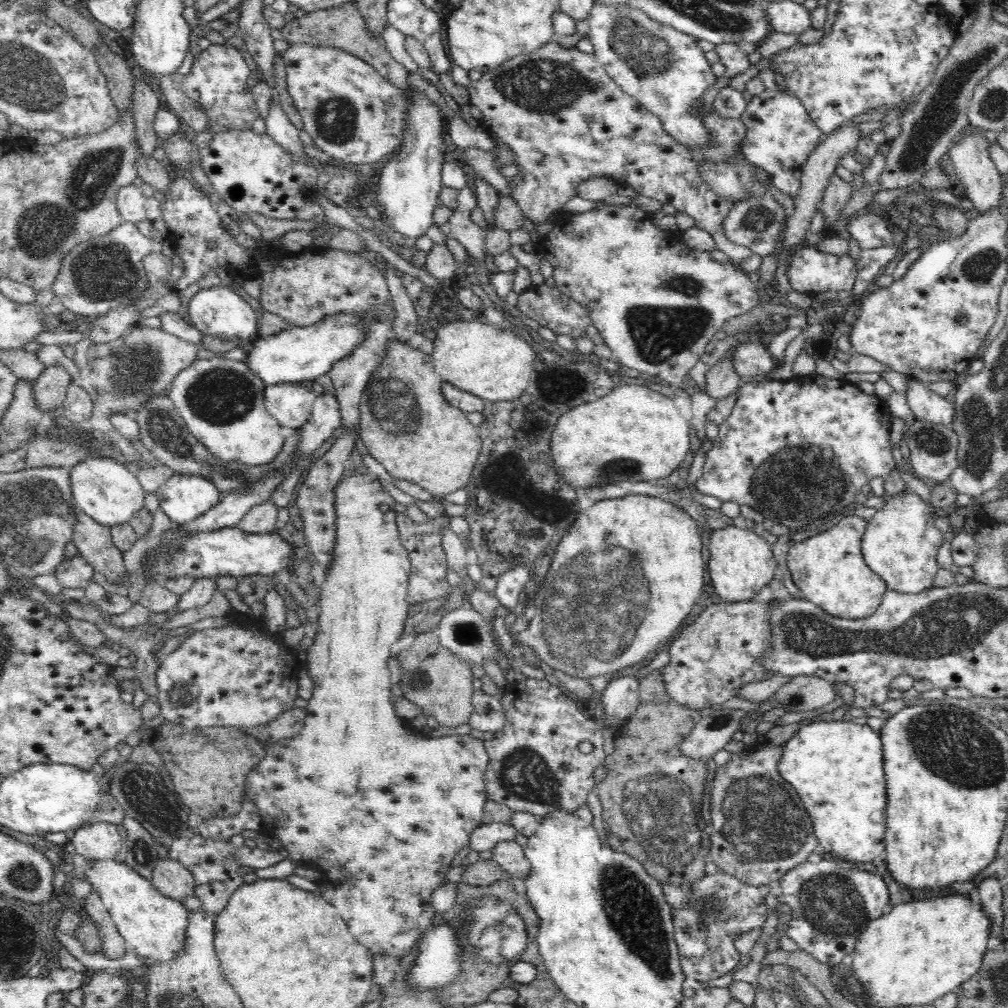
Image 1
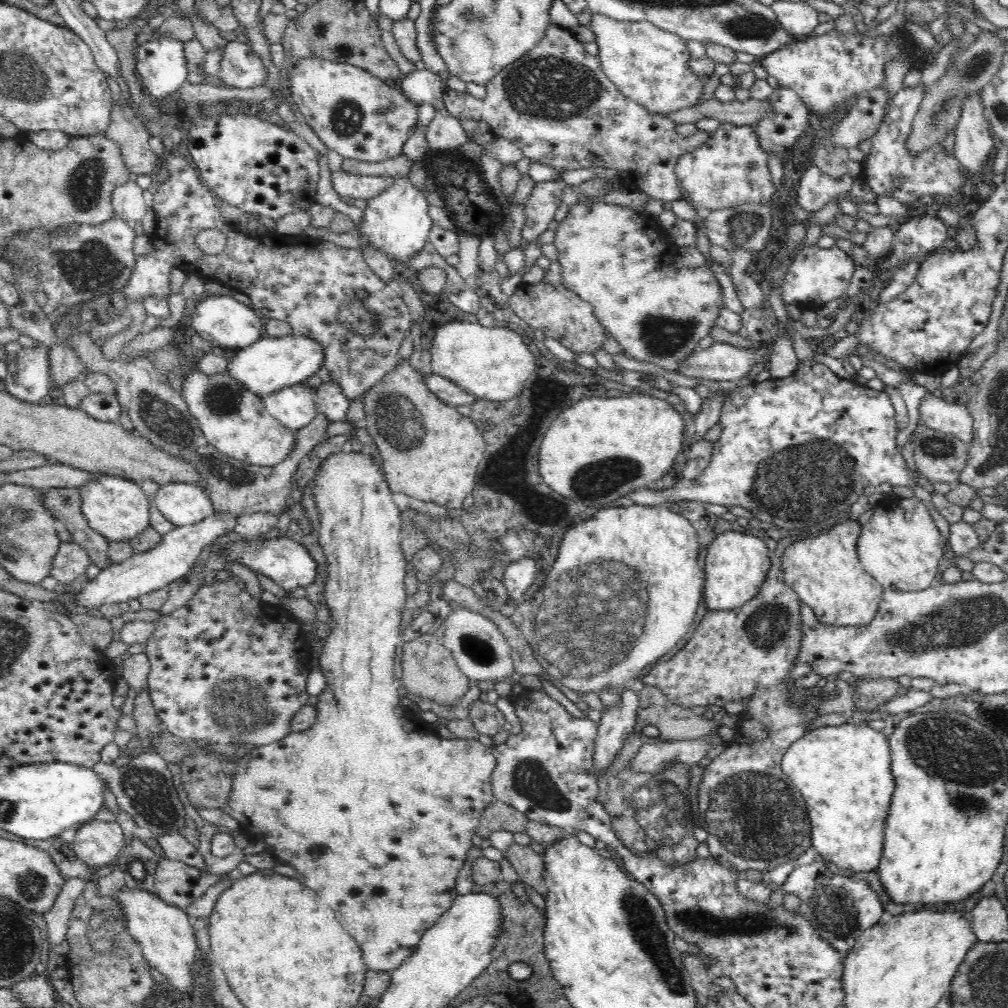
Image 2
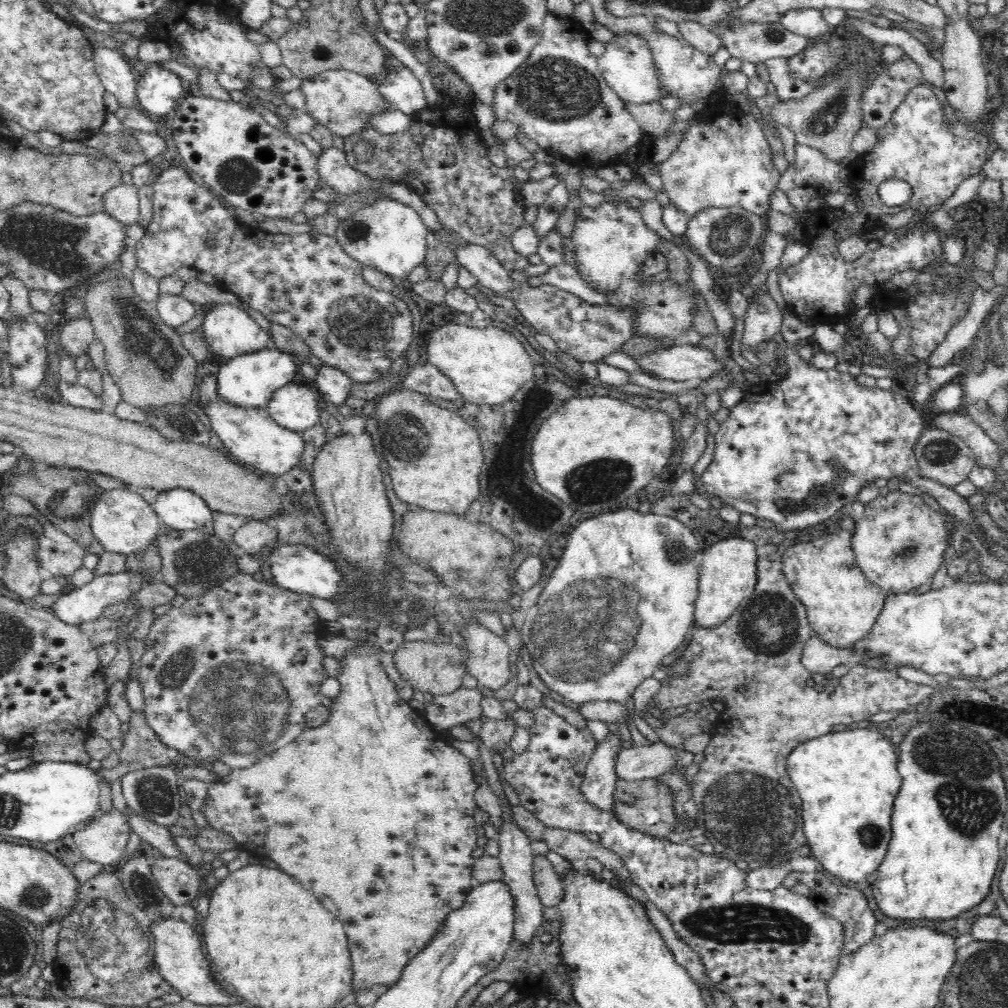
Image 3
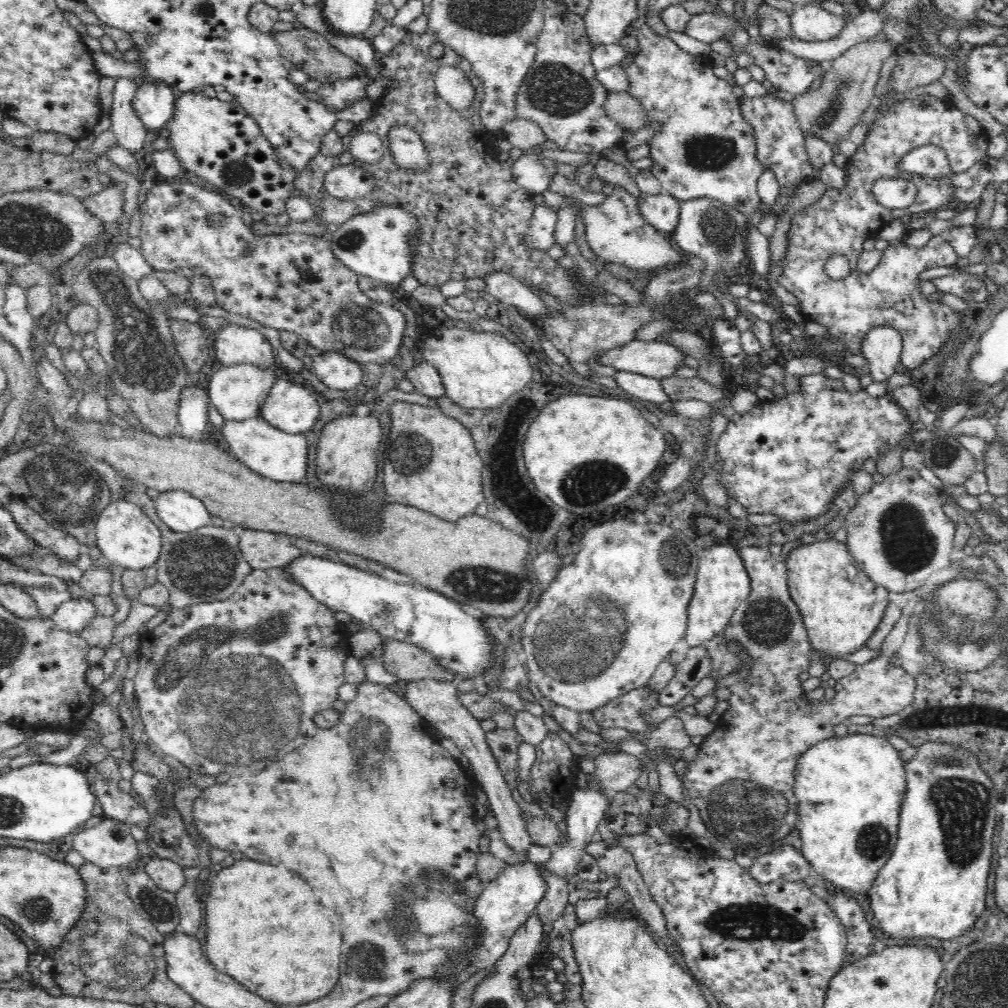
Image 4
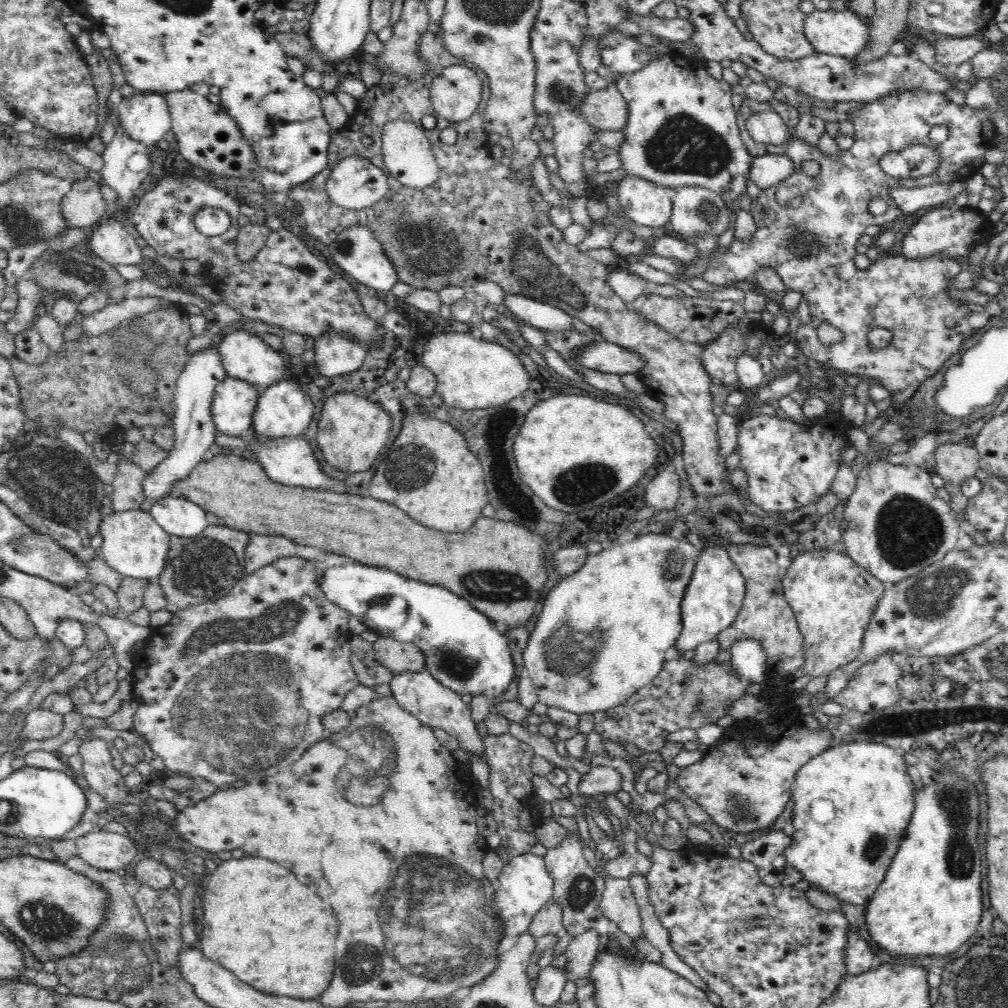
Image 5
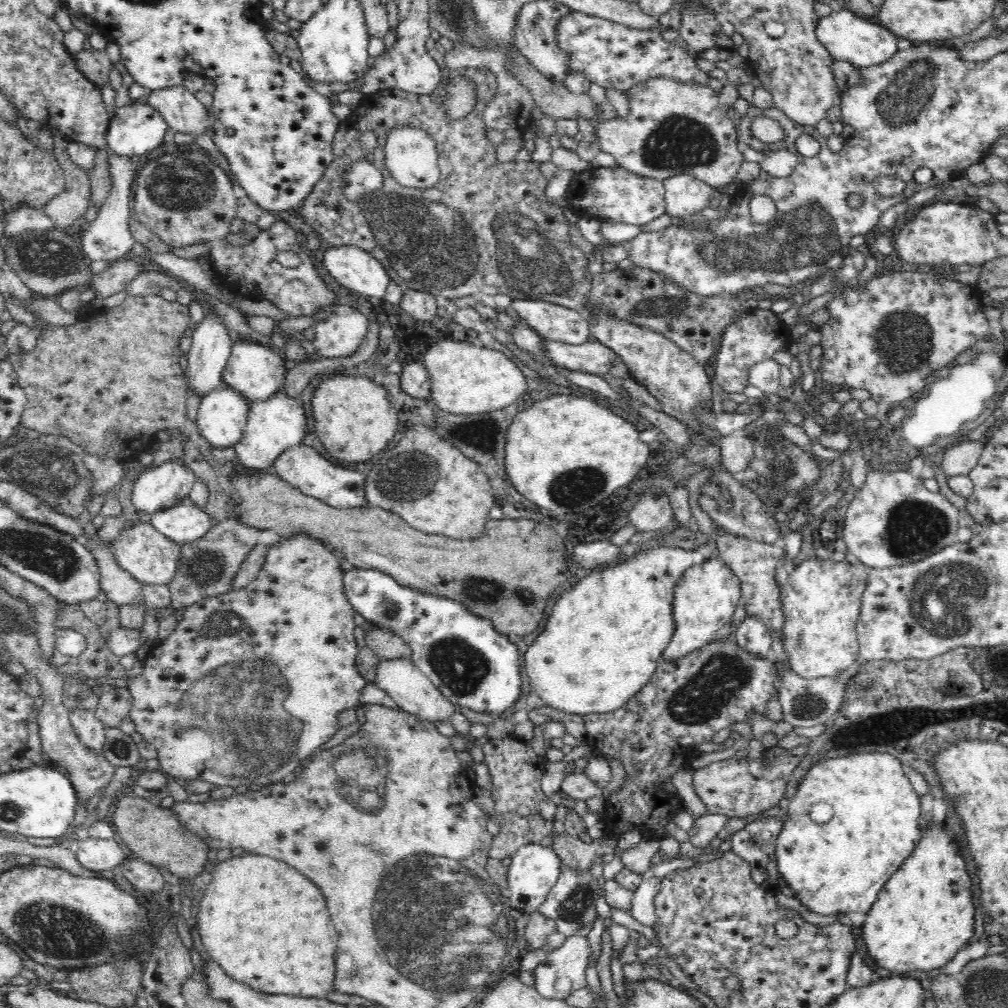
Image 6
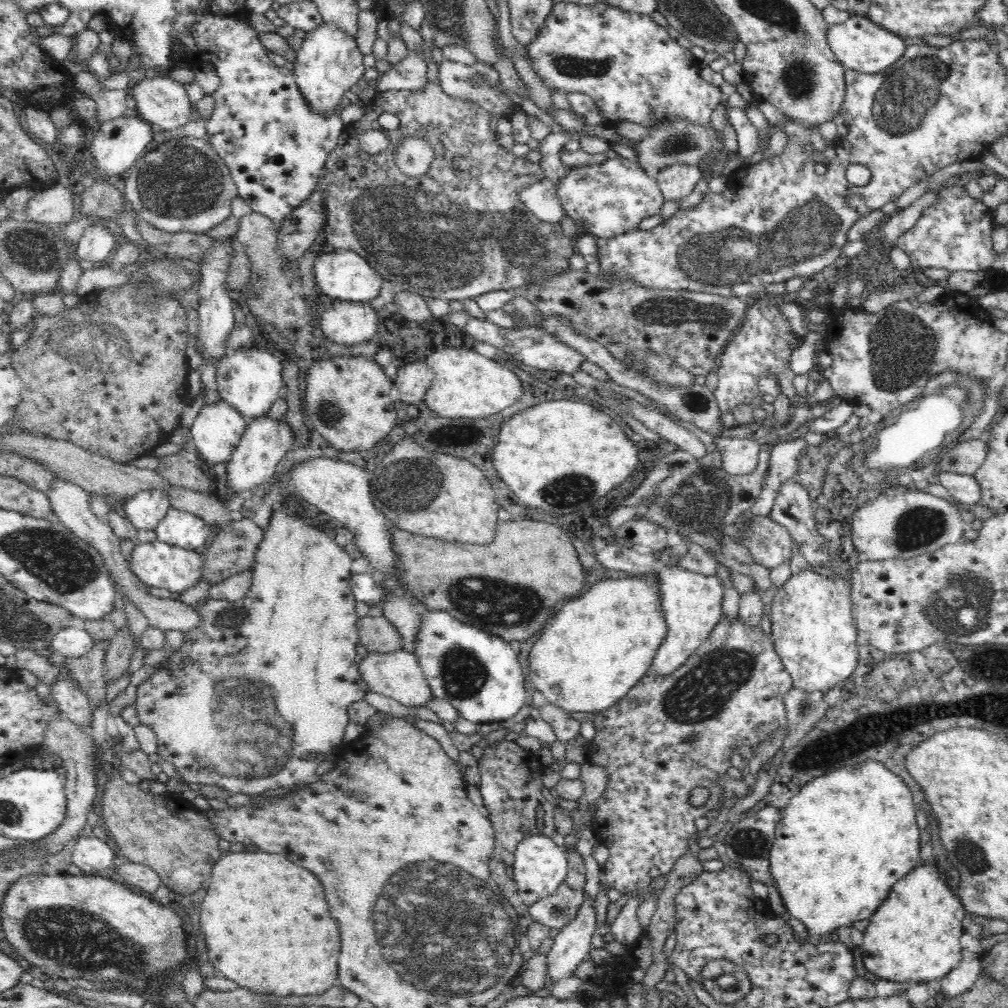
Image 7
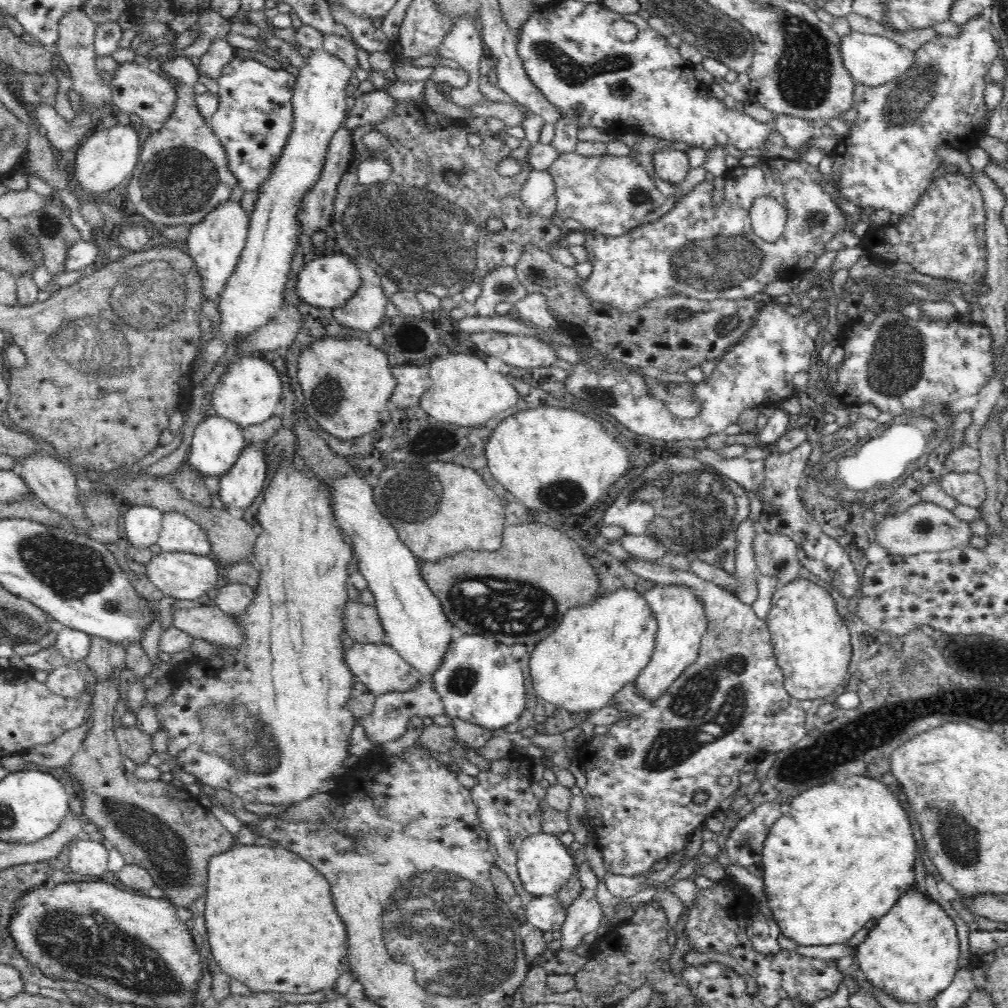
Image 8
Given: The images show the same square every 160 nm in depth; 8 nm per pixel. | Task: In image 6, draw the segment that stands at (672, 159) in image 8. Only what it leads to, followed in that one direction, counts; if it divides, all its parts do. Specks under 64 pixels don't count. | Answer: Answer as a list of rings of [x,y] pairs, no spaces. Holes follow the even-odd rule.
[[[688,173],[677,174],[663,180],[666,212],[682,218],[709,207],[709,198],[715,188]]]

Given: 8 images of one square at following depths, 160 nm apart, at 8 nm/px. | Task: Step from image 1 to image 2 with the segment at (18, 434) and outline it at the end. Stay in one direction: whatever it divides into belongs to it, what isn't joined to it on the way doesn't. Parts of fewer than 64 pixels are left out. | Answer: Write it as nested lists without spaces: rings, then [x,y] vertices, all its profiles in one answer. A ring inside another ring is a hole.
[[[39,342],[34,348],[22,347],[16,360],[7,364],[7,391],[30,403],[42,403],[52,398],[49,347]]]

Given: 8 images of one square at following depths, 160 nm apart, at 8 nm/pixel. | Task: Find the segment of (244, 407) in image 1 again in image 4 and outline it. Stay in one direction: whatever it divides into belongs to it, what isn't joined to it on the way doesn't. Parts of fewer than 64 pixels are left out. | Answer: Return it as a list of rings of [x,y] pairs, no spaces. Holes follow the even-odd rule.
[[[260,416],[236,422],[224,420],[222,434],[229,444],[229,452],[254,472],[276,482],[302,483],[306,478],[307,448],[305,433],[290,434],[268,424]]]

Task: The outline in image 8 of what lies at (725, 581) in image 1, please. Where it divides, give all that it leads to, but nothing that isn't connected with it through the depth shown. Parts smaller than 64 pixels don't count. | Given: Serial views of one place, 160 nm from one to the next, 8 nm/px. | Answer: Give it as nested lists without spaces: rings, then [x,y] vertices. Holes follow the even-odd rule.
[[[657,585],[643,593],[647,605],[651,608],[658,630],[656,631],[656,646],[650,662],[633,680],[636,692],[648,703],[654,703],[698,658],[703,634],[707,631],[707,616],[699,596],[696,596],[687,586]]]

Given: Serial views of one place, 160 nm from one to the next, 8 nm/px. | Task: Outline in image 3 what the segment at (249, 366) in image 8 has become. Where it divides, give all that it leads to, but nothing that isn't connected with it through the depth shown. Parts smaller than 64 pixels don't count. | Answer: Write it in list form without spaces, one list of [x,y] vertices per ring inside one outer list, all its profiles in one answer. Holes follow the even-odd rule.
[[[213,304],[205,314],[205,319],[200,327],[204,335],[205,341],[209,345],[212,355],[224,356],[224,358],[232,359],[242,354],[252,354],[258,352],[262,348],[268,346],[269,333],[265,332],[243,308],[234,304]]]

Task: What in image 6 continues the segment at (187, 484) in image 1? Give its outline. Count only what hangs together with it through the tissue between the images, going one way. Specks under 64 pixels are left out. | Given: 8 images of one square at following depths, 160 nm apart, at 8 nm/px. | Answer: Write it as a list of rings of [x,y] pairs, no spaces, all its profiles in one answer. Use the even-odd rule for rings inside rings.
[[[190,501],[174,504],[166,510],[152,515],[154,528],[179,545],[194,542],[202,538],[210,528],[213,520],[210,515]]]

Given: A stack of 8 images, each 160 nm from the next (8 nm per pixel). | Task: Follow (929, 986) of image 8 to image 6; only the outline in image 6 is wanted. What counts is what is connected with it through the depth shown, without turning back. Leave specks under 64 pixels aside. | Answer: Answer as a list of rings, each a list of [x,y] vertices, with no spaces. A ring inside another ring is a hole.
[[[945,824],[941,827],[922,828],[922,838],[918,848],[906,864],[902,864],[878,894],[876,902],[868,910],[861,936],[868,949],[868,958],[880,968],[894,974],[908,972],[937,971],[950,962],[961,946],[964,946],[974,932],[974,904],[972,903],[972,880],[966,870],[966,862],[956,841],[950,836]]]

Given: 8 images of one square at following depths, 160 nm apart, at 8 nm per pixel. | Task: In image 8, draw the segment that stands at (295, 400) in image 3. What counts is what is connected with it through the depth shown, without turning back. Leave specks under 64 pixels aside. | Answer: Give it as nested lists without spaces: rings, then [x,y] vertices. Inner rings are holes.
[[[262,442],[261,446],[246,445],[234,466],[219,478],[219,496],[224,509],[240,515],[261,494],[268,470],[262,448],[271,446],[271,442]]]

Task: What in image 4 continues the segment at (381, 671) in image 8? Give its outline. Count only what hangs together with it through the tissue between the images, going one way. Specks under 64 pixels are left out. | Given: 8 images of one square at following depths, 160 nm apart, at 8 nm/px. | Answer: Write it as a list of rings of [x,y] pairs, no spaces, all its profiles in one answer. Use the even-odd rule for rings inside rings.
[[[436,679],[408,681],[406,688],[401,691],[405,694],[406,703],[414,708],[423,721],[436,727],[442,736],[452,739],[462,754],[468,758],[470,767],[474,771],[474,781],[480,783],[497,819],[497,832],[499,832],[497,836],[506,842],[514,854],[518,854],[515,863],[529,861],[526,854],[533,843],[527,831],[526,822],[522,820],[521,809],[512,797],[512,792],[500,771],[496,757],[487,744],[486,732],[481,728],[481,722],[459,702],[458,692],[456,682],[437,681]]]

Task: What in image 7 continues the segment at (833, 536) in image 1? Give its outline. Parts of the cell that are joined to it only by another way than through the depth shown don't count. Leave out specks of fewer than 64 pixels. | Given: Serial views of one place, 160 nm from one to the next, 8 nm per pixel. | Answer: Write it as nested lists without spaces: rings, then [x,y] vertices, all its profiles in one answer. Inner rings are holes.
[[[804,570],[792,575],[774,594],[769,612],[773,644],[796,688],[826,693],[834,686],[842,684],[843,680],[846,680],[857,667],[858,629],[856,630],[852,623],[851,586],[848,579],[842,579],[840,576],[825,577],[815,571]]]

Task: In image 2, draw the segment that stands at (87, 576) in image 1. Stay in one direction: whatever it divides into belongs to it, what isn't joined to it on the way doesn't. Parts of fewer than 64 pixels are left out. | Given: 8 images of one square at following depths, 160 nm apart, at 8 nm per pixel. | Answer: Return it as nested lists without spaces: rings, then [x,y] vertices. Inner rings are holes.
[[[61,541],[58,552],[53,558],[50,575],[58,580],[61,588],[66,589],[73,580],[86,574],[89,564],[91,558],[85,548],[74,541]]]

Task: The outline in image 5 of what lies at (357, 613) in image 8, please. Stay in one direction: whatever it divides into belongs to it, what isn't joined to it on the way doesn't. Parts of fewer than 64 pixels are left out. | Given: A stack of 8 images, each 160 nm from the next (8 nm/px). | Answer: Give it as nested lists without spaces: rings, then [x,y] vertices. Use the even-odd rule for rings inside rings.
[[[378,637],[373,642],[376,658],[382,666],[394,673],[424,671],[425,655],[411,642],[402,642],[392,637]]]

